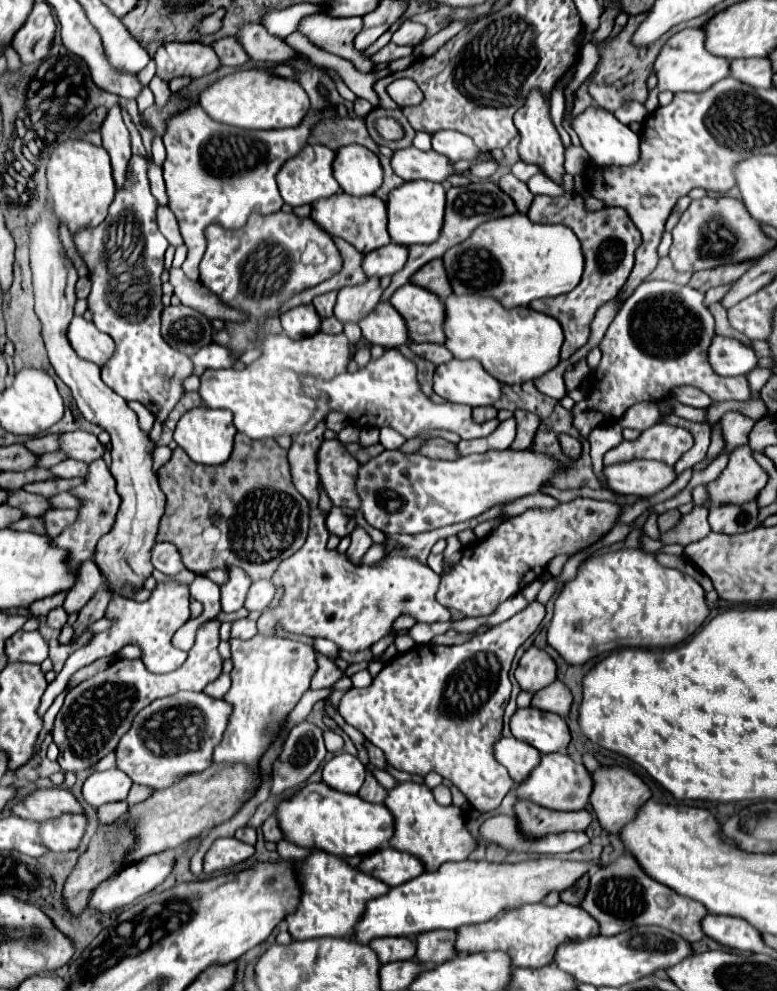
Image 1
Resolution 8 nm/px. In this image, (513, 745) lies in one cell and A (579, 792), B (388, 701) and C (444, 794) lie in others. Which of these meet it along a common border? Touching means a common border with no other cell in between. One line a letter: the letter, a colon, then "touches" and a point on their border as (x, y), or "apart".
A: touches (530, 773)
B: touches (501, 763)
C: apart

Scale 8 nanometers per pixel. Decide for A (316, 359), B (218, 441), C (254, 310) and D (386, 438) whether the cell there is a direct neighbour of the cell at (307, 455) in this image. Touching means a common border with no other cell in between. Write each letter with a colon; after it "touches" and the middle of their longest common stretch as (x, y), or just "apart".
A: touches (308, 431)
B: apart
C: apart
D: apart

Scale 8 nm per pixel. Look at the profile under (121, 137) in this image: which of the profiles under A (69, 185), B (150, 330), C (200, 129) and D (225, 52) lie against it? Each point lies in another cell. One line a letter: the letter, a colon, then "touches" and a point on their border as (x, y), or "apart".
A: touches (110, 166)
B: touches (126, 173)
C: apart
D: apart

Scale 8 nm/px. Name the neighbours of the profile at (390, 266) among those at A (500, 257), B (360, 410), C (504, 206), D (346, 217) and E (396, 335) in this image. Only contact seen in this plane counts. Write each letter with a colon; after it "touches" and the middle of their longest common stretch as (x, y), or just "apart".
A: apart
B: apart
C: touches (403, 264)
D: touches (377, 247)
E: apart

